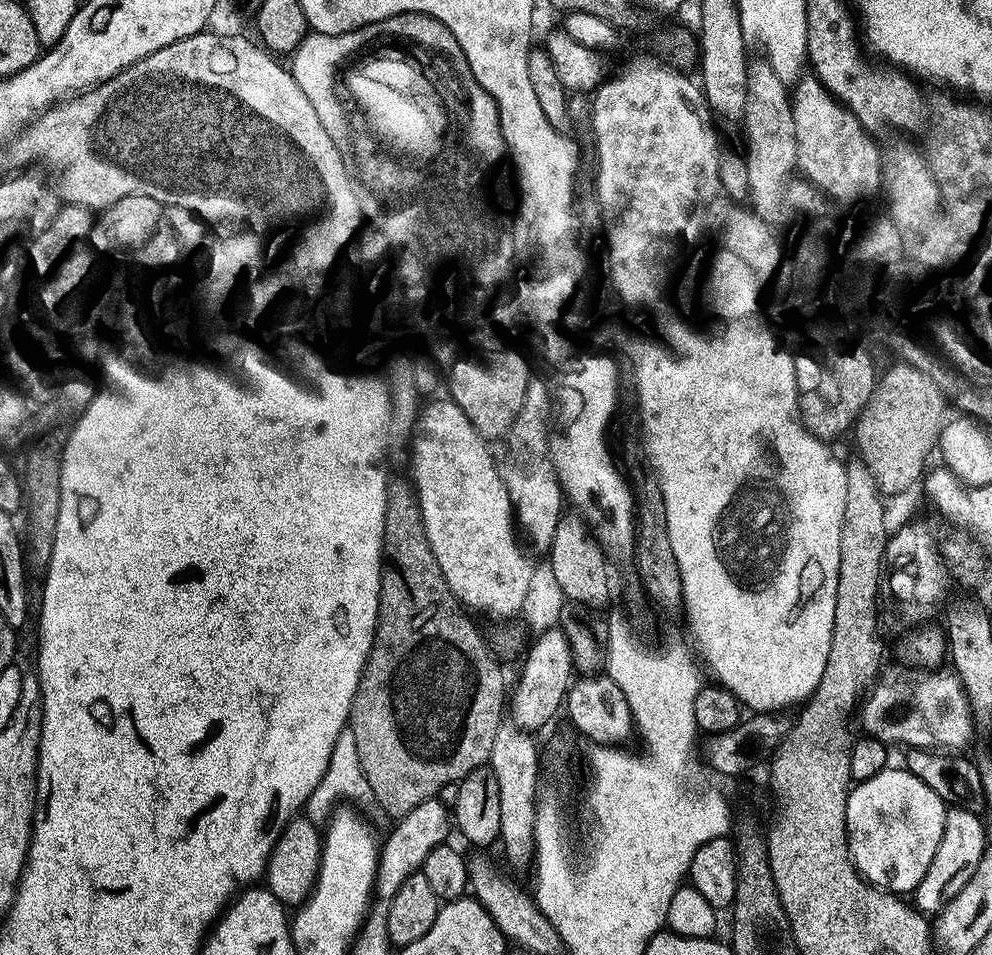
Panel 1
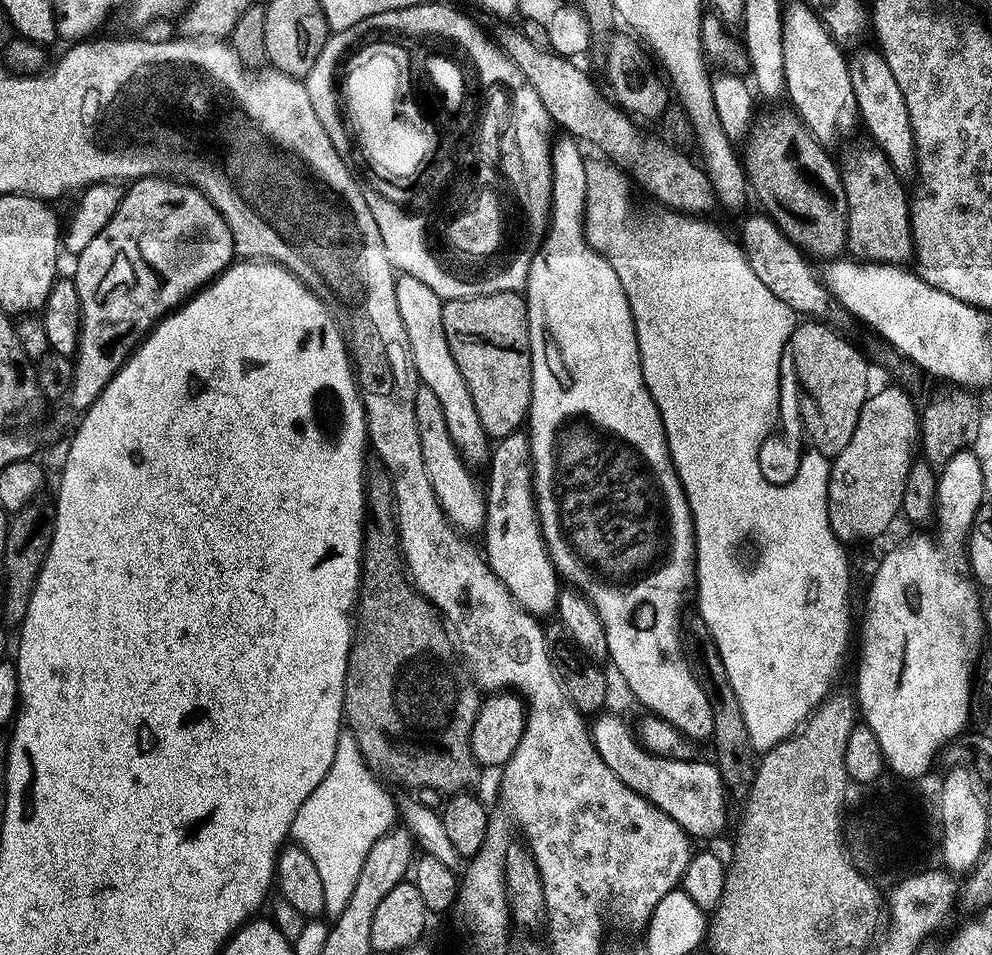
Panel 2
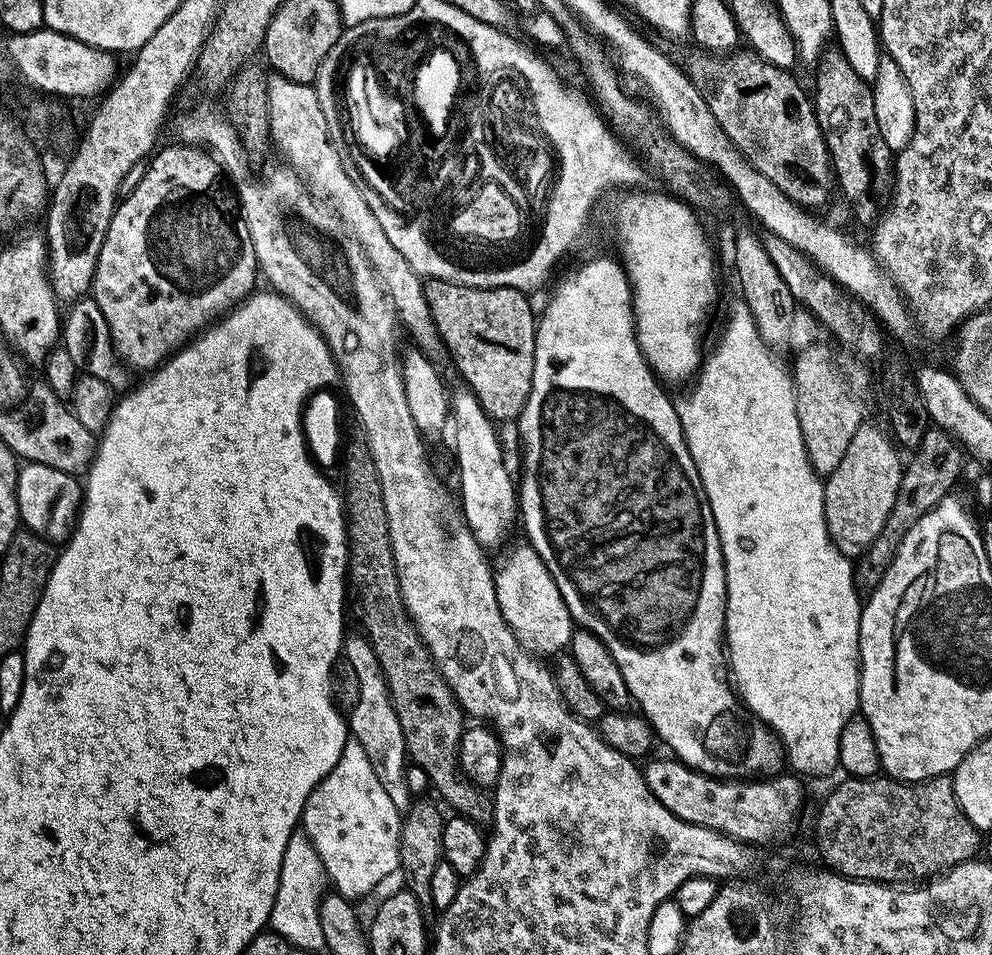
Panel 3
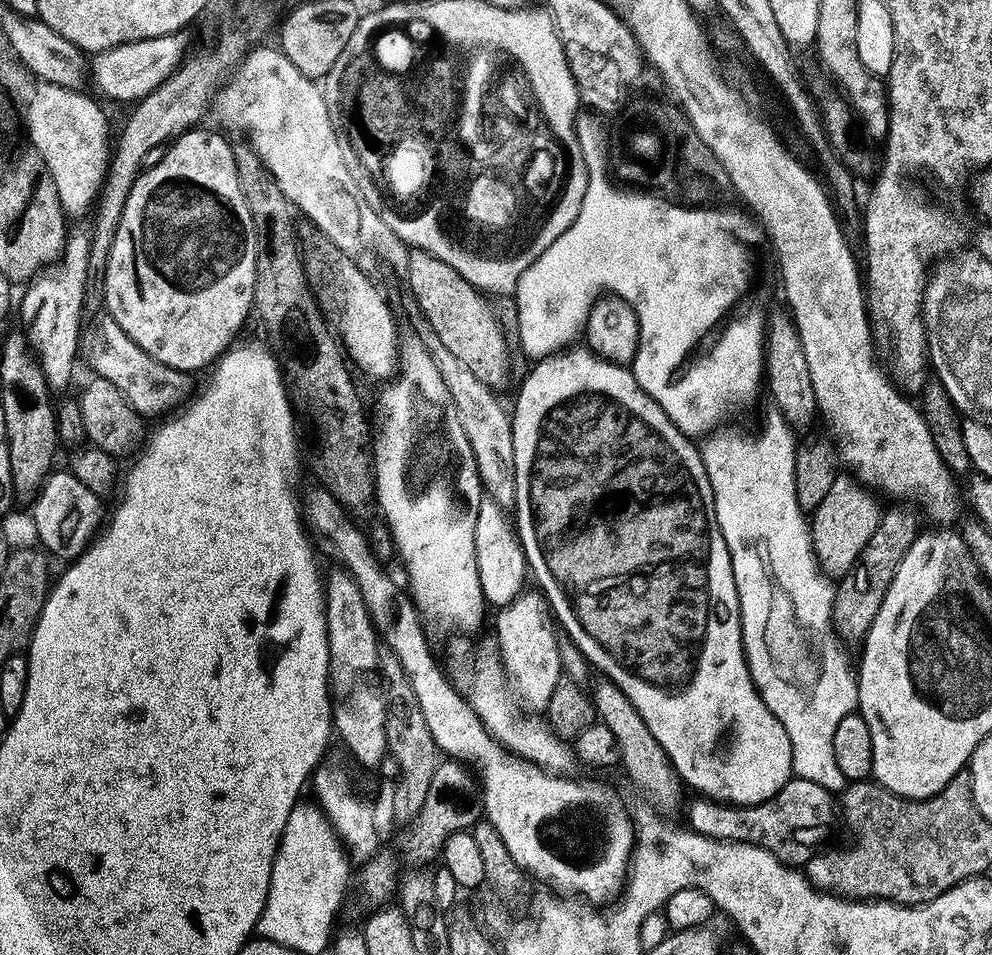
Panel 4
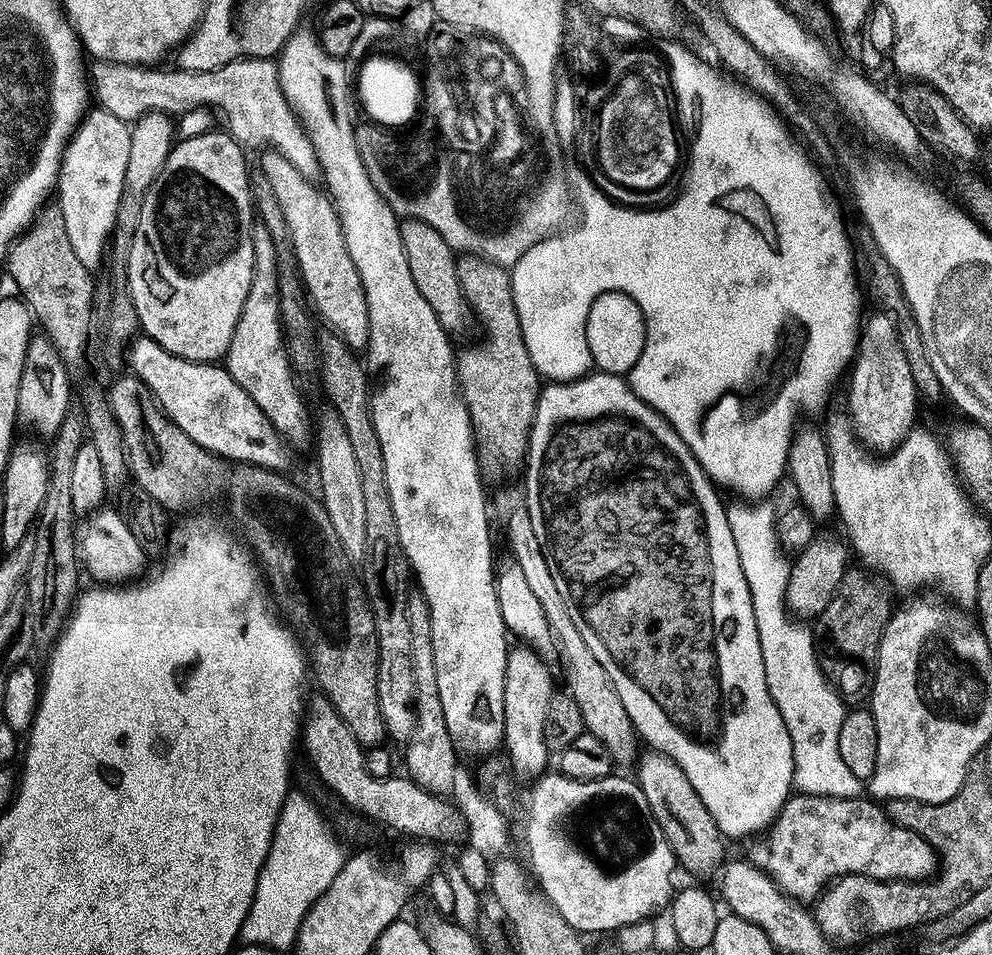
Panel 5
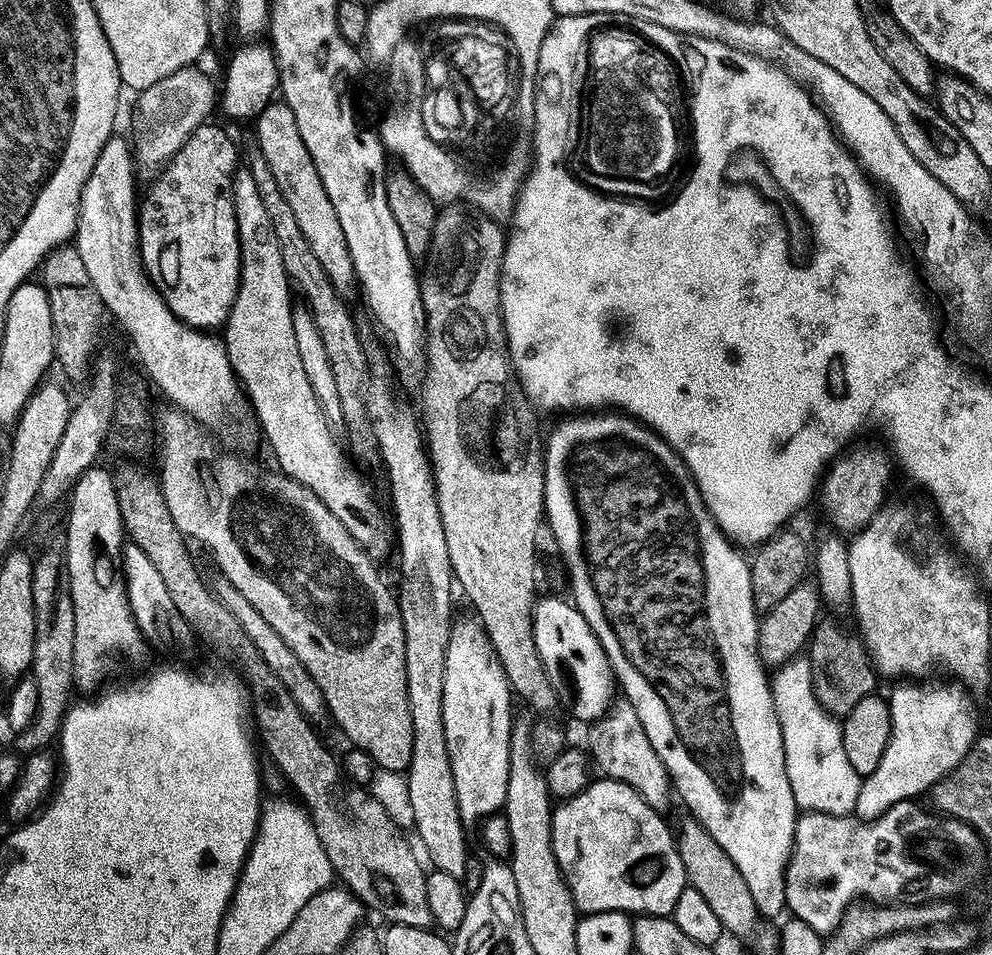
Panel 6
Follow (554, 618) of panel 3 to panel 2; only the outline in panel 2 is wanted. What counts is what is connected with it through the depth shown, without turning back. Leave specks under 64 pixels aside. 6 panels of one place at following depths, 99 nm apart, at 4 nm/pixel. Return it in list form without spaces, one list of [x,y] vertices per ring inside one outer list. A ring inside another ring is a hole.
[[[521,430],[495,441],[487,465],[490,478],[486,480],[486,513],[484,515],[485,548],[494,575],[510,590],[520,606],[537,618],[557,611],[562,581],[552,565],[548,544],[540,525],[536,508],[536,486],[532,473],[532,442],[527,431]]]

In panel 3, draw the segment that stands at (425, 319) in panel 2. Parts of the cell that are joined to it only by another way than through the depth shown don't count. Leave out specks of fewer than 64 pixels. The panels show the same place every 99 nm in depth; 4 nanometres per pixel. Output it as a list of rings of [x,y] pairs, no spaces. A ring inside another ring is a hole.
[[[471,391],[451,393],[450,432],[452,428],[452,448],[456,451],[456,468],[460,471],[460,505],[464,521],[481,548],[491,550],[504,540],[504,527],[508,519],[518,512],[518,488],[514,476],[504,465],[504,452],[496,437],[493,421],[482,410],[482,406]]]

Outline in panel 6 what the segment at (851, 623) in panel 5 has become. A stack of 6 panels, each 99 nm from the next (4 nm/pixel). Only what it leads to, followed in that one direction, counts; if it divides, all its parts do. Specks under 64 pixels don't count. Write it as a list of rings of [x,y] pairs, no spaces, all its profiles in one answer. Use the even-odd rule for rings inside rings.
[[[821,618],[806,645],[806,659],[812,666],[812,689],[821,706],[831,716],[843,718],[862,702],[862,698],[877,691],[878,673],[868,649],[855,631],[847,632],[836,620]]]

